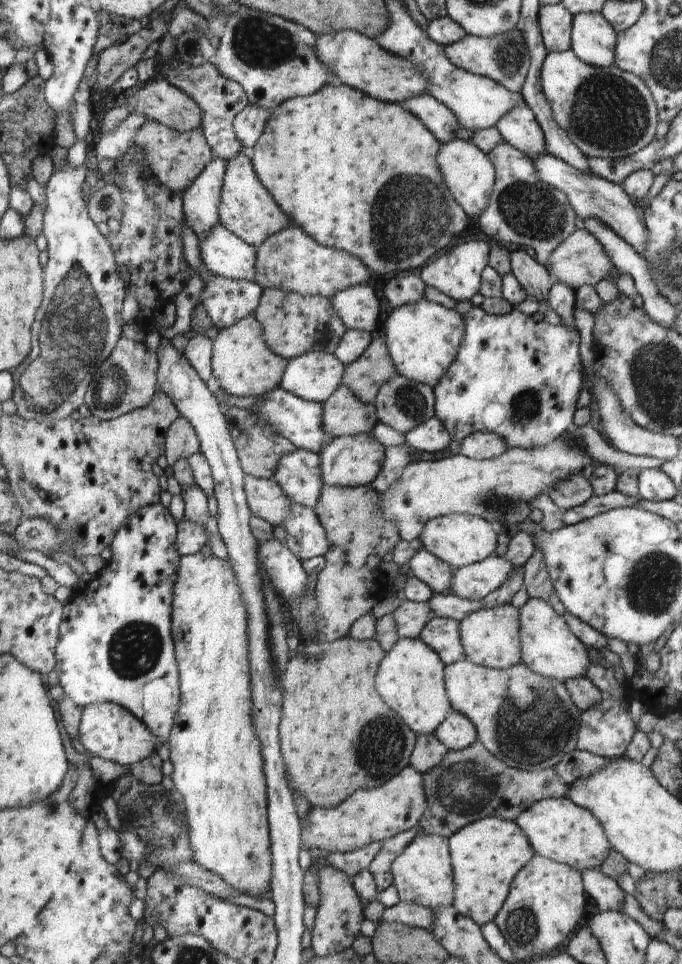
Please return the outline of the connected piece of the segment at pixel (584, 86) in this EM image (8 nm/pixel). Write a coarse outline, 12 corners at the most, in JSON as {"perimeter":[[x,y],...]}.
{"perimeter":[[552,51],[540,69],[555,121],[586,157],[656,138],[642,78]]}

